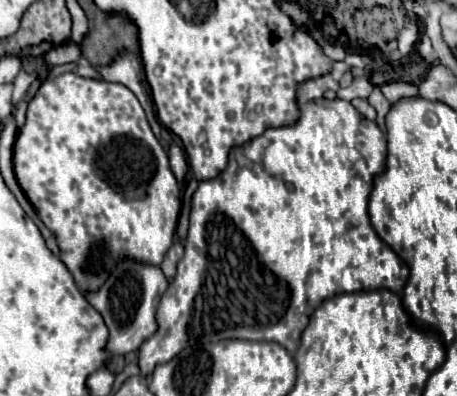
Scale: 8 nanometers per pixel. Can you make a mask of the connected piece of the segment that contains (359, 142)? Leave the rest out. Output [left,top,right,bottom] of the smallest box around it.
[139,99,409,377]

